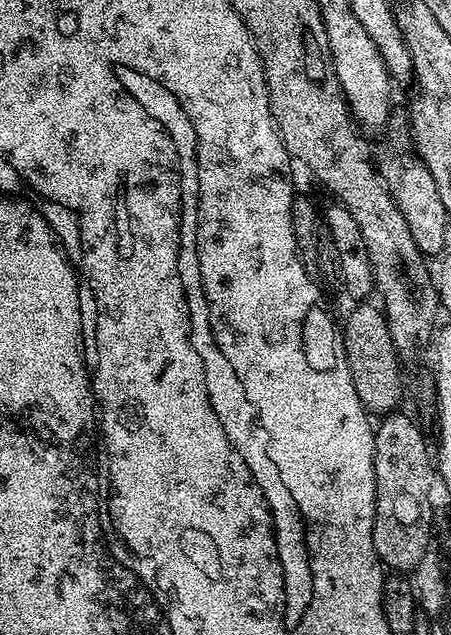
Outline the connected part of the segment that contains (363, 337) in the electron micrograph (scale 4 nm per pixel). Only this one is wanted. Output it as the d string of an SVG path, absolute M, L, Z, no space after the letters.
M371 303L356 304L356 309L348 315L347 322L342 322L343 346L353 387L357 387L357 395L368 414L390 415L402 406L399 404L403 401L404 366L395 349L391 329L387 326L387 314L378 304L369 304Z

